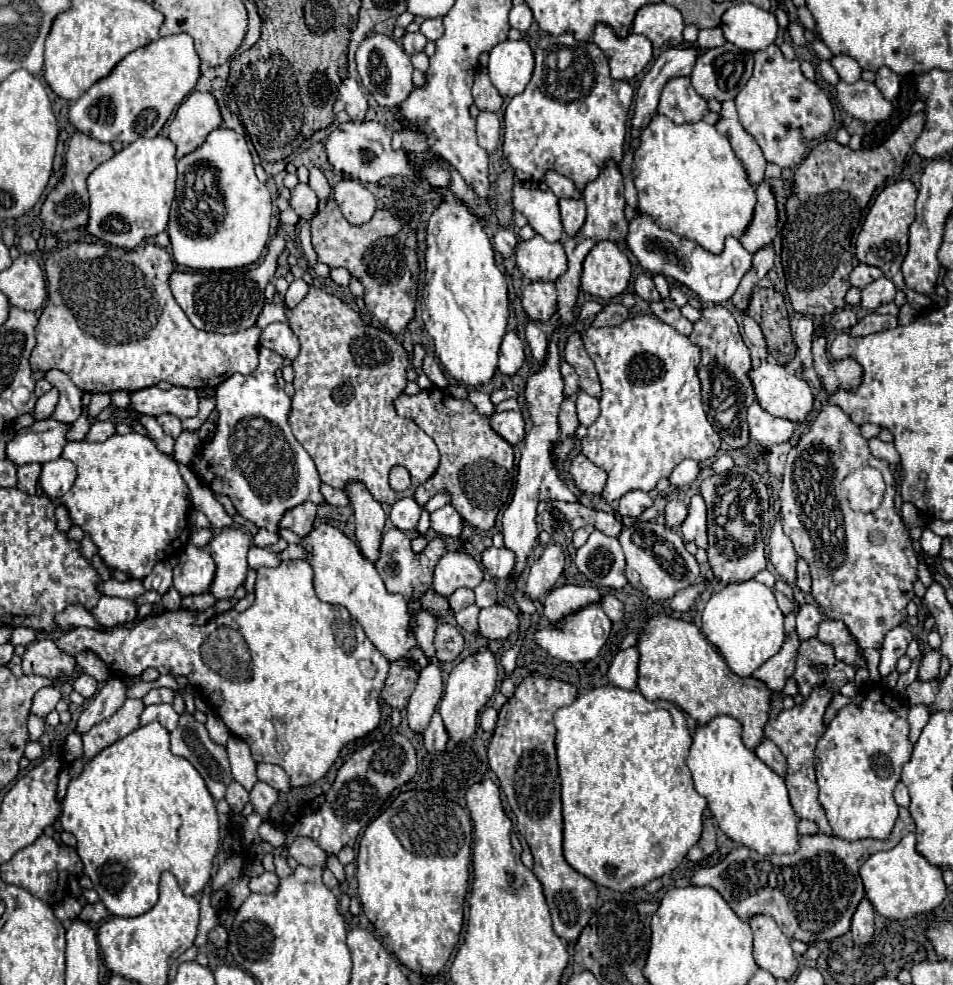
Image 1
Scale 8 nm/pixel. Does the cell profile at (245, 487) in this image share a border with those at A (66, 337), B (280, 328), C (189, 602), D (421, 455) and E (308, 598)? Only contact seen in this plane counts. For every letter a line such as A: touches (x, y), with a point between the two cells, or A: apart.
A: touches (240, 372)
B: touches (273, 350)
C: apart
D: touches (300, 443)
E: apart

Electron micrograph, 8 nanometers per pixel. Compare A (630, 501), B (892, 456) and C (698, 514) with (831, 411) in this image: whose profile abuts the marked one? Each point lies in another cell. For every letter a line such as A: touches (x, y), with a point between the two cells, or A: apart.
A: apart
B: touches (877, 457)
C: apart

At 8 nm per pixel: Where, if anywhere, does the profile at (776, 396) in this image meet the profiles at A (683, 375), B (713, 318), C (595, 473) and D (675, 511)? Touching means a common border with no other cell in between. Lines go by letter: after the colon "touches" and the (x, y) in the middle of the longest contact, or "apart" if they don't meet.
A: apart
B: touches (752, 384)
C: apart
D: apart

